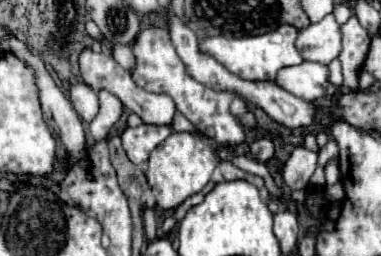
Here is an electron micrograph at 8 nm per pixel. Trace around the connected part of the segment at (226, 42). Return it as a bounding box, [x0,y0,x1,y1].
[200,27,302,81]

